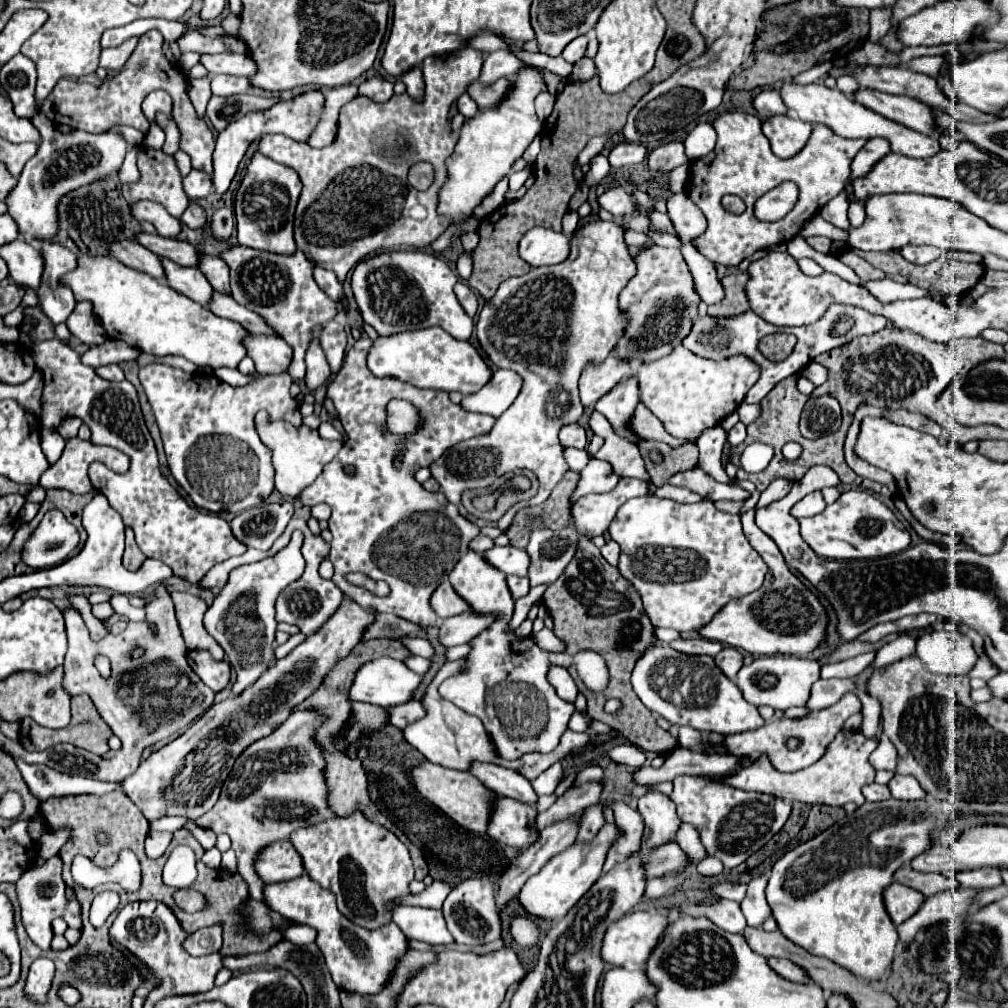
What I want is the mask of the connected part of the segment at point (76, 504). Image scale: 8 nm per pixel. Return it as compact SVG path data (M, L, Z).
M48 489L46 501L42 503L42 511L48 509L66 511L66 519L72 519L72 509L82 509L82 495L70 495L64 489Z

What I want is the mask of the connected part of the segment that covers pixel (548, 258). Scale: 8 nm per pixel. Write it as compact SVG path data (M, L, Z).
M534 227L522 237L518 255L526 263L530 263L530 267L556 265L570 255L570 241L562 233L544 227Z

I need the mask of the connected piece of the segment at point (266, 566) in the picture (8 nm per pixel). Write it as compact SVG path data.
M290 541L290 545L278 551L274 557L234 569L222 593L206 611L204 627L222 645L222 649L230 657L232 669L236 671L236 681L232 683L234 695L240 695L270 667L274 657L272 641L276 633L274 601L290 581L296 581L302 575L302 571L304 559L300 553L300 545Z

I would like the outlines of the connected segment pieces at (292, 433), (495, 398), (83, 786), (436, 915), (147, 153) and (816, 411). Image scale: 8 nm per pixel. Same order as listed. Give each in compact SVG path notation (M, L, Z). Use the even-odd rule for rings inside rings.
M260 411L256 415L256 431L258 431L262 443L266 443L266 447L270 447L270 451L272 451L272 465L274 465L274 473L276 473L274 489L280 493L288 493L286 497L298 497L310 483L314 483L316 477L320 475L322 467L326 463L330 463L342 447L340 441L322 439L318 435L318 429L310 429L306 425L294 427L292 423L272 421L266 411Z
M498 369L480 391L466 395L460 405L466 407L466 411L474 411L498 419L512 405L512 401L520 393L520 387L522 387L522 379L518 373L510 369Z
M16 759L16 765L24 781L28 783L30 791L40 801L46 801L48 797L54 797L54 795L82 795L82 793L104 795L120 789L118 783L94 781L80 775L66 775L66 773L52 771L50 767L44 767L44 765L26 765L20 759Z
M394 907L392 921L402 929L402 933L408 939L416 939L432 945L448 945L454 941L446 929L442 911L438 909Z
M140 145L138 147L138 169L140 169L140 179L136 183L122 183L122 197L128 203L134 203L138 199L156 201L156 203L164 205L170 215L180 217L186 211L190 199L182 187L182 175L176 167L176 159L172 155L166 155L162 149L152 149L148 145Z
M824 395L824 397L810 397L800 419L800 433L806 439L818 439L822 435L834 433L840 429L842 415L840 415L840 405L834 397Z

